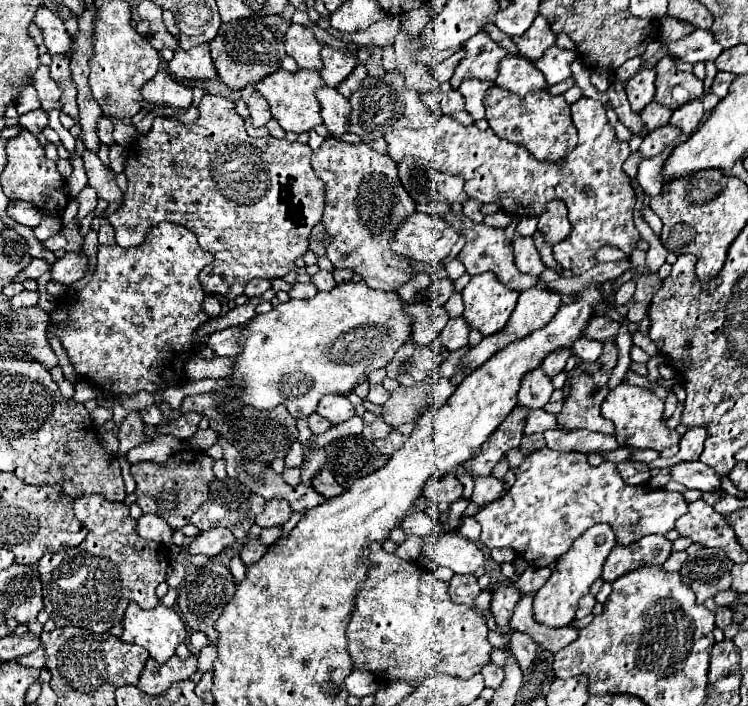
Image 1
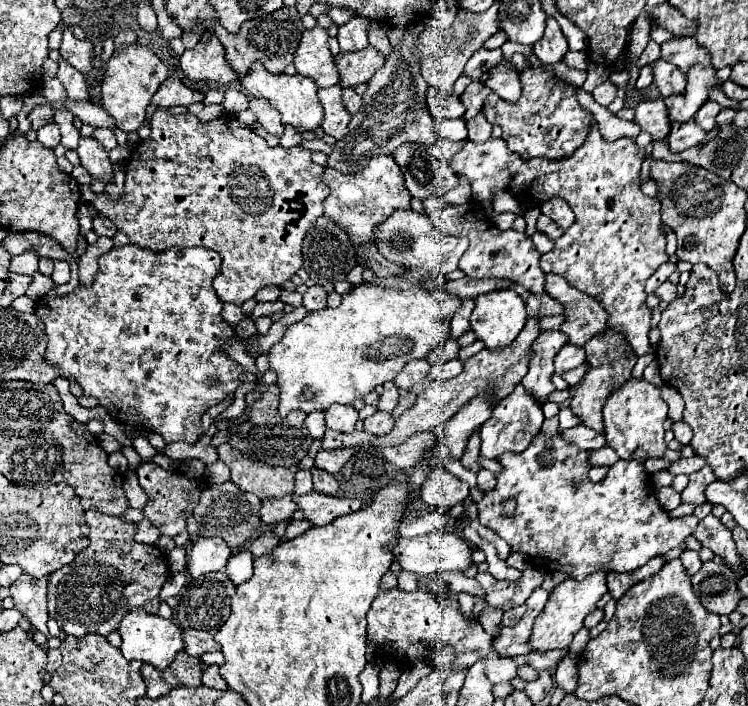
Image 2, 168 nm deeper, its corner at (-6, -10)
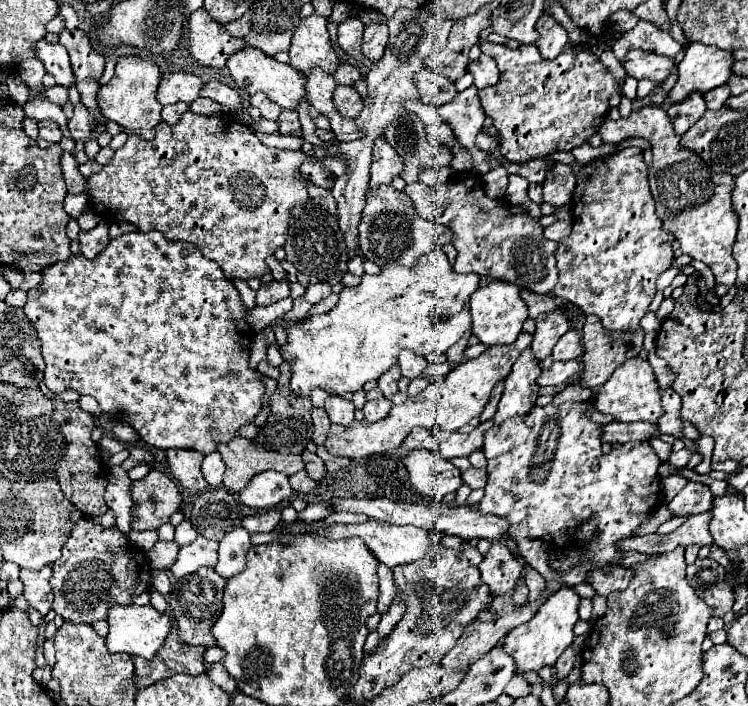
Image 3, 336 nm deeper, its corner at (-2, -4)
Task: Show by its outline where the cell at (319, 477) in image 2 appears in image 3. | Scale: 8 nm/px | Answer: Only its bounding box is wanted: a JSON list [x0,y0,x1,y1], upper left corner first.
[302,450,326,482]

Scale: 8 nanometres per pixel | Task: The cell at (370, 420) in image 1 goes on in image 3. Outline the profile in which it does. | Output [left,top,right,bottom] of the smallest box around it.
[362,398,392,422]

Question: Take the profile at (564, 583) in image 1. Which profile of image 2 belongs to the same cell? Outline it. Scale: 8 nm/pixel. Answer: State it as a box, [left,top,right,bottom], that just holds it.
[530,570,608,652]

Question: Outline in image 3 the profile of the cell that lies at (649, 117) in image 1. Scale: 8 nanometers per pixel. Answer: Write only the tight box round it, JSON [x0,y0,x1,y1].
[670,42,732,102]

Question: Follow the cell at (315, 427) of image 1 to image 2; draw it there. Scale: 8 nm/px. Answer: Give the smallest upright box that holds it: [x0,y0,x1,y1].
[322,318,540,450]

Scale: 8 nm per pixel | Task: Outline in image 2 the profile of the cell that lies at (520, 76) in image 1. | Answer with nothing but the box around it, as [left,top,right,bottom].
[486,62,520,100]

